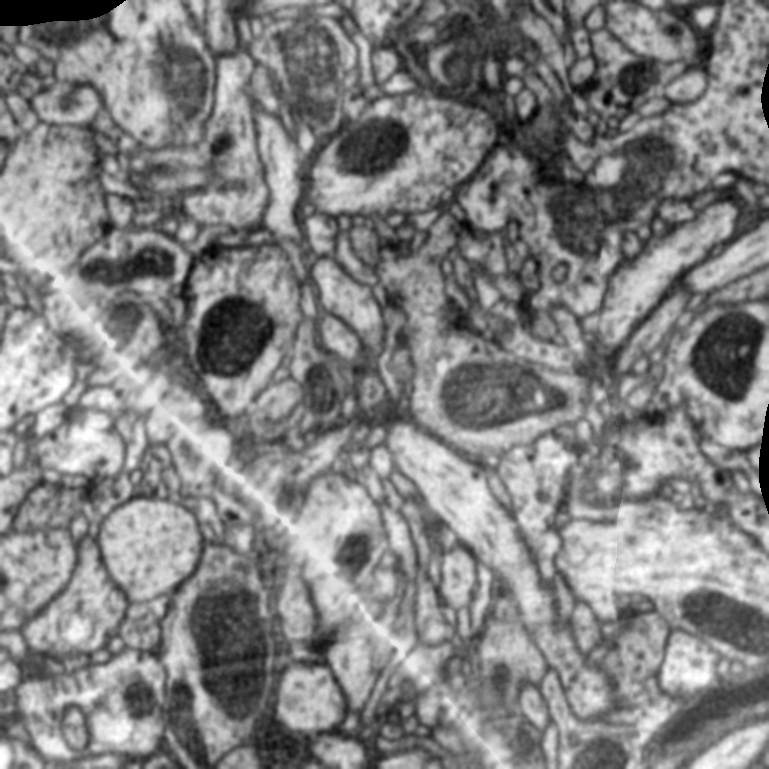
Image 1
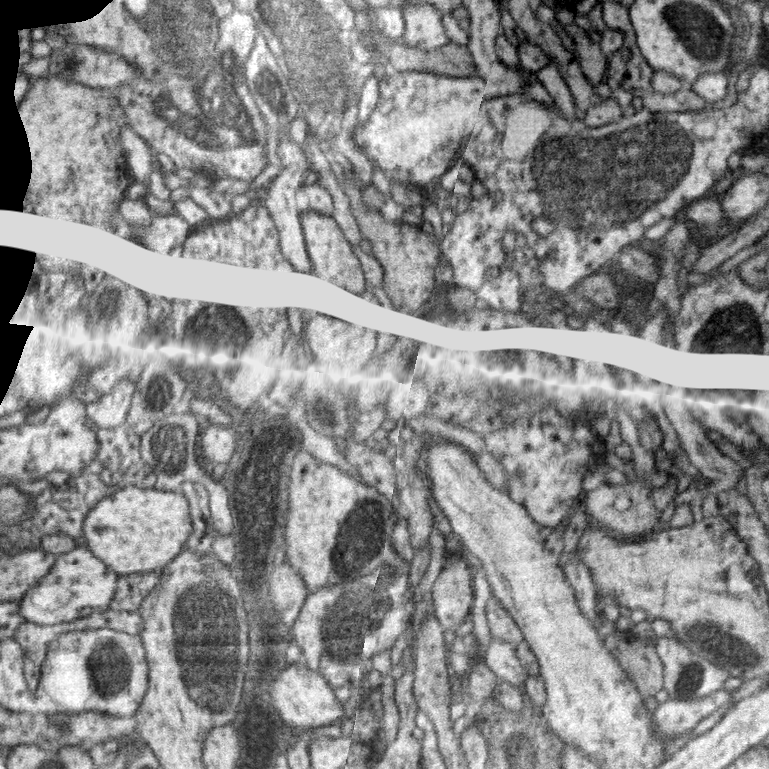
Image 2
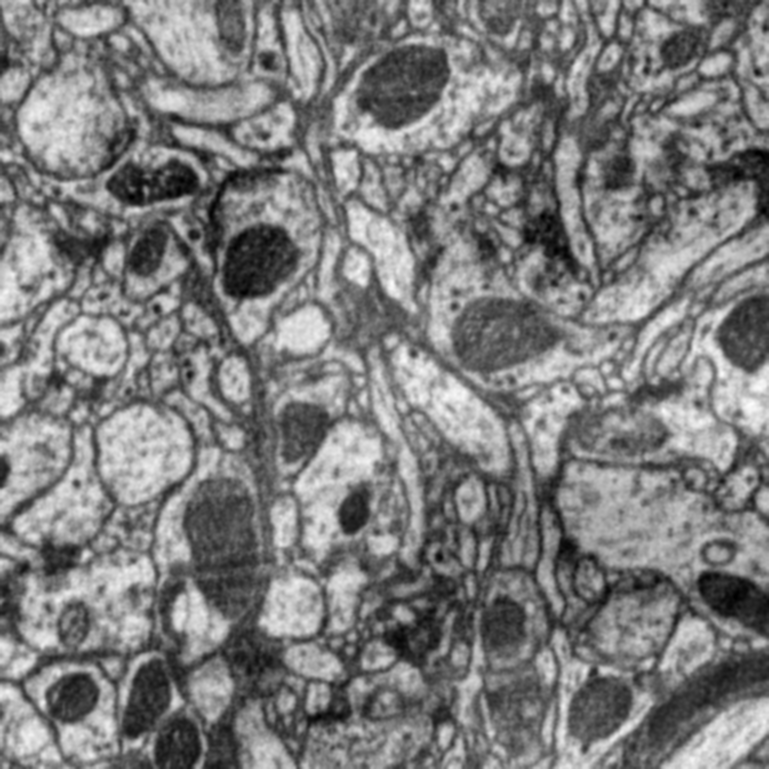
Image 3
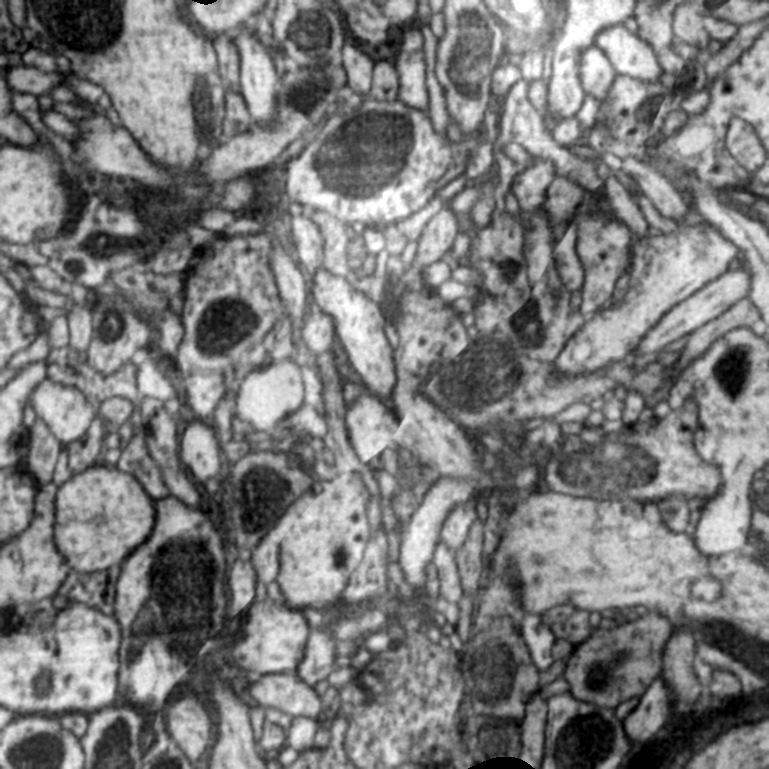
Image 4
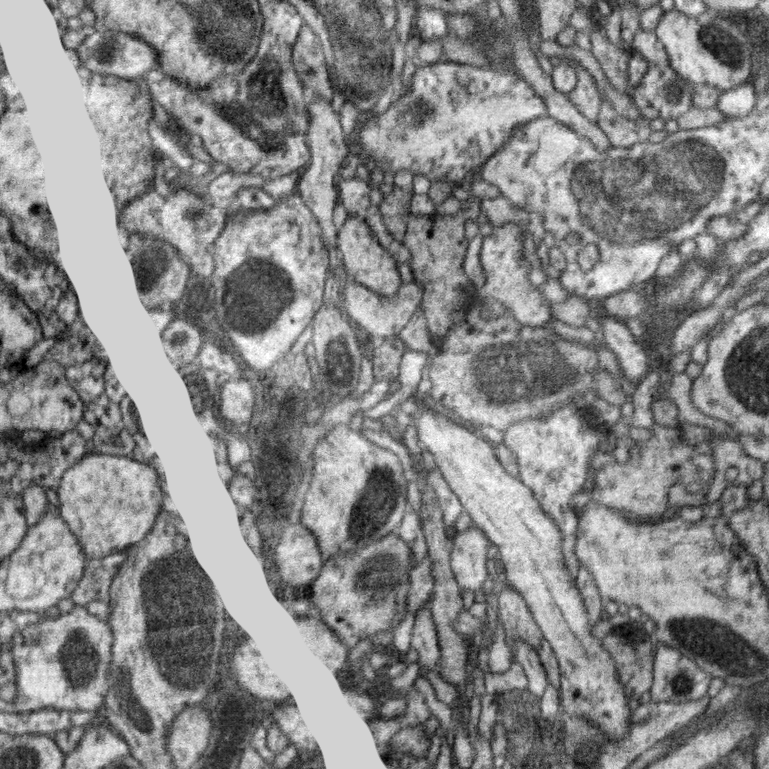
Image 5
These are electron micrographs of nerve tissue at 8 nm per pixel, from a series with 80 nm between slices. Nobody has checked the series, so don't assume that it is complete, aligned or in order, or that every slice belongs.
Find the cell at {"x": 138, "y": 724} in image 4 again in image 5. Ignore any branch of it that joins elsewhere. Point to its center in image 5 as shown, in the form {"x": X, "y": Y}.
{"x": 84, "y": 766}

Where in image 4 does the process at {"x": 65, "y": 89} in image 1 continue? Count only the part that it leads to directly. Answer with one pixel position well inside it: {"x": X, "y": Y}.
{"x": 23, "y": 79}

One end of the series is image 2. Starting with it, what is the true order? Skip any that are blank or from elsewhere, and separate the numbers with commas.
2, 5, 1, 3, 4

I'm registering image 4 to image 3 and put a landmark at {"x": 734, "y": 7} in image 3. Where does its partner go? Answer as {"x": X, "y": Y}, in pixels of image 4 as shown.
{"x": 723, "y": 44}

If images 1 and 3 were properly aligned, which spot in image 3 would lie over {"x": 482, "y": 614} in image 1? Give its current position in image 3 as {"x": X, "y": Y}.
{"x": 491, "y": 550}

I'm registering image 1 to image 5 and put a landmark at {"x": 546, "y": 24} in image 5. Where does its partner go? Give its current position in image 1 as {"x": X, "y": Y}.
{"x": 503, "y": 48}

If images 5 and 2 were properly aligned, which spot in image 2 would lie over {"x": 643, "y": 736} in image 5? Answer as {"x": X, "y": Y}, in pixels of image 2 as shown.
{"x": 650, "y": 740}

